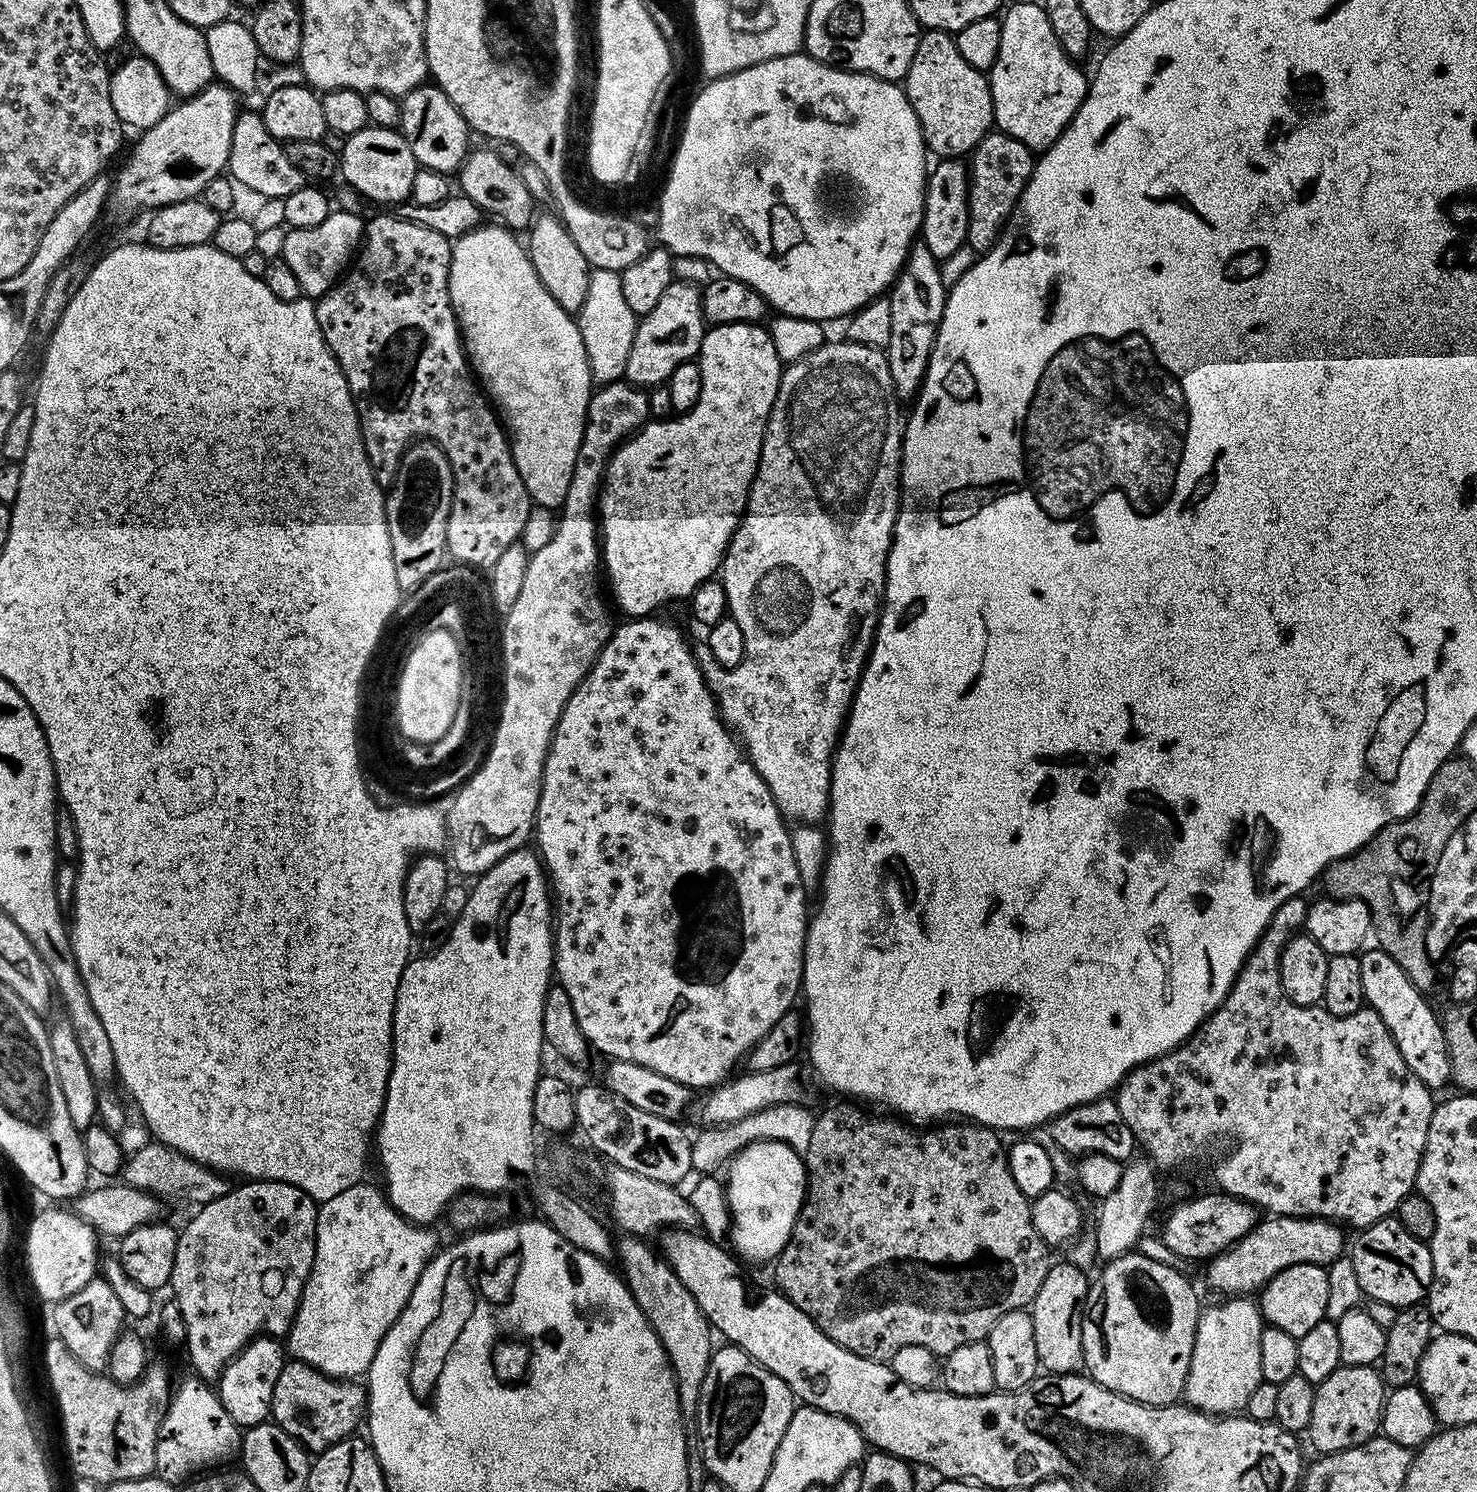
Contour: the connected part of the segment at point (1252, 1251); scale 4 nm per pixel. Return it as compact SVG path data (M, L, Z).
M1272 1216L1271 1218L1264 1219L1261 1219L1256 1227L1250 1230L1250 1234L1243 1236L1228 1251L1207 1261L1206 1268L1208 1268L1208 1284L1210 1287L1217 1288L1220 1292L1228 1292L1224 1294L1252 1294L1263 1288L1265 1284L1268 1284L1270 1278L1274 1278L1274 1274L1286 1270L1286 1266L1298 1266L1299 1264L1332 1266L1332 1263L1343 1252L1345 1255L1346 1240L1344 1244L1343 1232L1345 1229L1339 1223L1311 1216Z

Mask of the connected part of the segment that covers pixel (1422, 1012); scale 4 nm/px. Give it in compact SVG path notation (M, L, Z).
M1372 946L1372 949L1370 948L1360 956L1365 1005L1384 1019L1386 1026L1390 1030L1390 1034L1394 1038L1394 1042L1398 1046L1398 1050L1402 1054L1402 1058L1406 1058L1406 1066L1410 1066L1413 1074L1427 1088L1439 1090L1439 1088L1449 1087L1452 1071L1450 1070L1450 1054L1446 1046L1444 1025L1441 1017L1437 1013L1436 1016L1432 1013L1431 1006L1424 1001L1427 1000L1425 993L1419 992L1412 985L1410 978L1406 978L1406 970L1402 970L1402 966L1398 966L1398 962L1394 962L1394 958L1390 958L1390 954L1383 952L1379 946Z

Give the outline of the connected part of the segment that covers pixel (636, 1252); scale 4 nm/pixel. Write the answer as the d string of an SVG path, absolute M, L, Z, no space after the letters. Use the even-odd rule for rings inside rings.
M631 1234L625 1235L625 1239L618 1244L619 1267L632 1291L634 1302L642 1310L642 1314L650 1322L654 1334L662 1342L662 1346L668 1355L668 1361L672 1367L672 1373L678 1386L678 1402L680 1411L685 1417L695 1417L700 1408L700 1395L702 1394L702 1382L706 1382L706 1370L710 1366L710 1358L714 1351L712 1336L714 1329L708 1319L702 1314L698 1302L694 1302L694 1294L682 1286L682 1278L674 1274L667 1260L655 1247L652 1248L644 1238L637 1238Z

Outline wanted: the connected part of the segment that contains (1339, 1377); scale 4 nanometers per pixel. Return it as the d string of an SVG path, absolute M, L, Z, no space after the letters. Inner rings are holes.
M1343 1365L1316 1385L1314 1410L1306 1439L1320 1454L1350 1450L1362 1446L1380 1432L1380 1415L1384 1413L1386 1385L1379 1367L1368 1365Z

